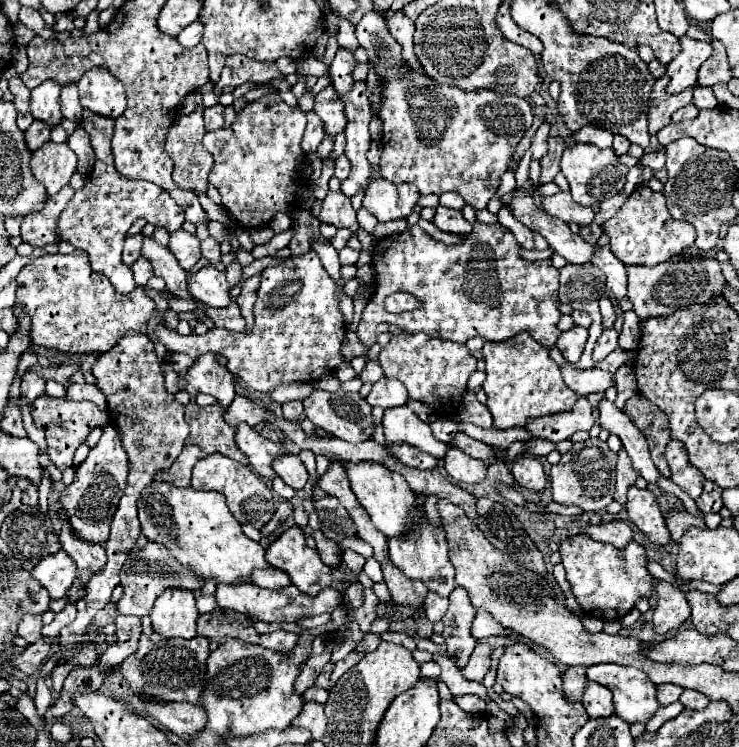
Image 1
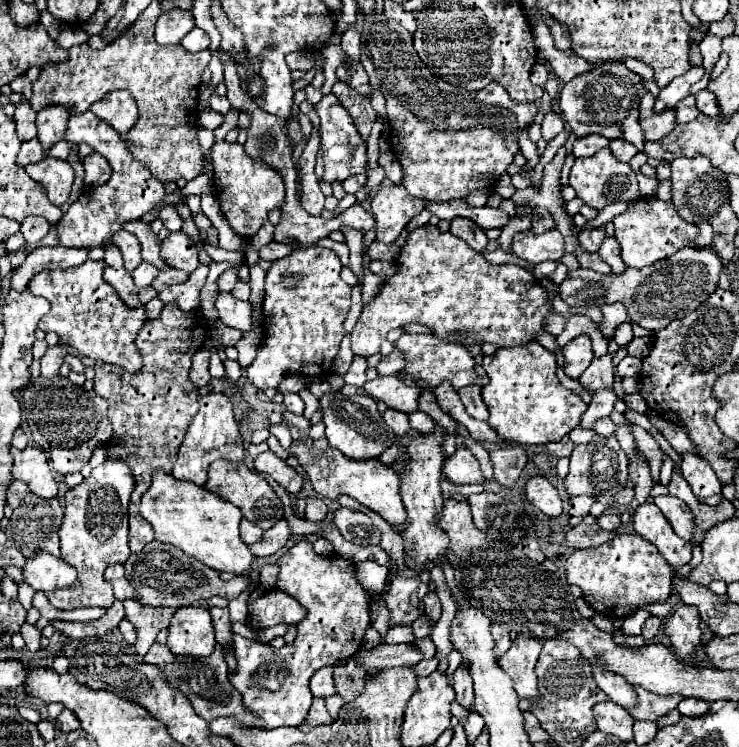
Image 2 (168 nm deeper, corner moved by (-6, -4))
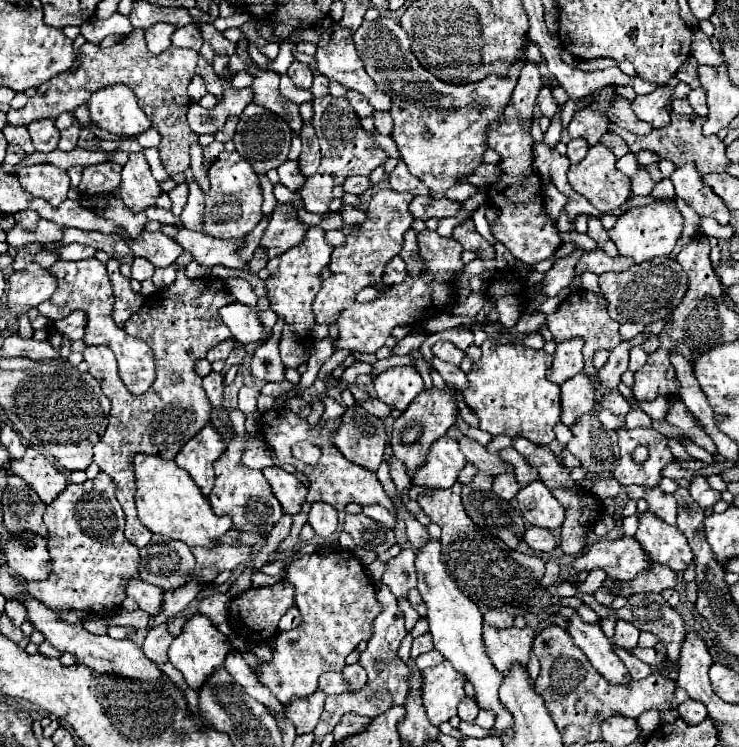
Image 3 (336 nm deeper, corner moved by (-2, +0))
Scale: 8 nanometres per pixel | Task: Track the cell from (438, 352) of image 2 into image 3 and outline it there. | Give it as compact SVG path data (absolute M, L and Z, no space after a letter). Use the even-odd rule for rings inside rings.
M438 341L436 345L434 345L434 355L436 357L440 357L442 361L450 361L450 363L454 363L454 365L460 365L460 361L464 359L464 351L460 351L456 345L452 345L452 343L448 343L448 341Z

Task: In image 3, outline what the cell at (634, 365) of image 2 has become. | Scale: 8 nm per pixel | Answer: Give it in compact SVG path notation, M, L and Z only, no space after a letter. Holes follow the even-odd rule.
M636 345L636 347L632 347L632 351L630 351L630 371L632 373L636 373L636 369L640 369L640 367L644 367L644 363L648 361L648 353L640 347L640 345Z

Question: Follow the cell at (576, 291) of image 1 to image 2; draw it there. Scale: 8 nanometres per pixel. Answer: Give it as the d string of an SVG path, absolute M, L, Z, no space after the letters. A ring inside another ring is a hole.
M684 247L668 257L668 261L656 261L656 265L644 269L626 269L622 275L602 275L592 269L568 271L566 279L560 283L560 297L570 307L600 307L620 301L626 305L634 323L648 331L658 331L704 303L712 291L718 289L720 271L720 257L712 249Z

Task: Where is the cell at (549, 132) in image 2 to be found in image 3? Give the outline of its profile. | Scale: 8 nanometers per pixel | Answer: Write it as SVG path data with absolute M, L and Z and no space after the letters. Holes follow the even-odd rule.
M542 87L542 89L540 89L538 107L540 107L540 111L542 111L544 117L554 117L554 113L556 113L556 109L558 109L558 103L556 103L556 99L552 97L550 87Z

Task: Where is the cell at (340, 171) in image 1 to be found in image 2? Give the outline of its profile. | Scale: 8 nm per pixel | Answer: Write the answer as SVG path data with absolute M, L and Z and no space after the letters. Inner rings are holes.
M352 175L352 177L348 177L348 181L344 181L342 185L344 185L344 191L346 191L346 193L356 193L364 183L366 183L366 175Z

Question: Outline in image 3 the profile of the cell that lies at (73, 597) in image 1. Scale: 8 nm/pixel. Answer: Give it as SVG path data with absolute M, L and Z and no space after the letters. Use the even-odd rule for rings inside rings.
M98 473L80 485L70 483L56 501L52 501L44 511L44 525L48 529L48 551L52 561L52 573L44 581L30 581L26 589L32 597L42 601L54 611L86 611L94 617L108 617L126 599L124 587L128 579L140 579L138 559L140 551L128 543L124 537L124 511L116 499L116 485L106 473Z

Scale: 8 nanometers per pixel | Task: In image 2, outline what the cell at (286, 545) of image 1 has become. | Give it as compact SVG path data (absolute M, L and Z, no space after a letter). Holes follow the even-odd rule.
M298 541L278 559L278 581L276 587L288 595L292 595L302 607L308 609L308 615L298 623L298 635L292 645L284 645L280 649L272 649L272 645L256 643L252 639L244 639L234 635L234 657L236 657L236 671L230 671L232 687L242 695L244 707L252 711L254 717L264 721L264 729L276 729L282 725L300 725L308 715L312 705L310 693L310 677L324 665L336 665L344 659L350 659L362 643L364 631L370 625L370 593L362 589L354 575L354 563L342 557L322 557L312 549L310 541Z

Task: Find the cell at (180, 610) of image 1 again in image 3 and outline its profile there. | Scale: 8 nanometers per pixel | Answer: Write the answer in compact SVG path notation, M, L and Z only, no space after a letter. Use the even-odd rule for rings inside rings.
M194 615L194 617L186 623L182 635L178 635L178 637L172 641L170 651L168 651L168 657L170 657L172 665L182 671L182 675L184 675L188 687L194 689L194 691L198 691L200 685L204 685L204 681L206 681L216 669L220 669L220 667L224 665L224 659L226 659L228 653L230 653L230 641L228 641L228 637L222 635L222 633L212 625L212 621L210 621L208 617L204 617L204 615Z

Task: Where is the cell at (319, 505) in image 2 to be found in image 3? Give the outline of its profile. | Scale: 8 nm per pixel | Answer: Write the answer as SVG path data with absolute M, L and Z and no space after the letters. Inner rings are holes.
M314 503L308 515L308 523L320 537L328 537L338 529L338 511L328 503Z

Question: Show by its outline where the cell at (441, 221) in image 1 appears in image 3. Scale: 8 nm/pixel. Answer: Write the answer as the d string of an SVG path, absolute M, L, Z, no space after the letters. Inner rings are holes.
M472 219L460 223L456 229L454 229L454 239L466 249L466 251L472 251L476 253L478 259L494 259L494 247L478 233L474 231L474 223Z

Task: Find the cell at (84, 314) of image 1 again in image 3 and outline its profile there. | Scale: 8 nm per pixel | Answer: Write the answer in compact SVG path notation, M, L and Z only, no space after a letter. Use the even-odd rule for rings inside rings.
M84 259L84 261L56 261L50 271L58 279L58 287L50 299L38 305L40 315L44 315L50 321L64 319L76 309L86 311L88 315L88 325L86 325L86 335L84 341L86 345L106 345L116 353L118 373L122 383L132 395L146 393L146 389L152 385L156 379L156 365L154 365L154 353L152 349L136 337L130 337L124 329L120 329L112 321L112 285L106 273L106 265L100 263L98 259Z

